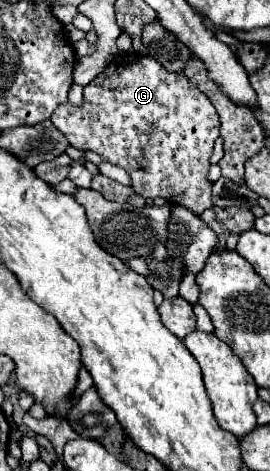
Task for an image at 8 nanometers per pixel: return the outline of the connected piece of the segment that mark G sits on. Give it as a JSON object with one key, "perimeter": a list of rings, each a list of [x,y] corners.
{"perimeter":[[[139,53],[117,55],[109,61],[107,69],[85,87],[83,105],[59,105],[51,115],[53,125],[67,135],[69,143],[75,149],[91,149],[101,155],[103,161],[123,167],[131,177],[131,187],[145,199],[163,197],[173,205],[181,205],[195,215],[201,215],[205,209],[213,207],[211,187],[207,179],[213,155],[213,143],[219,137],[219,115],[211,101],[189,83],[183,73],[167,71],[155,59]]]}

